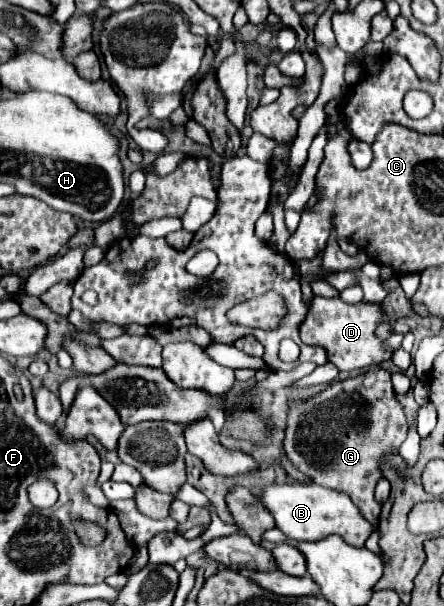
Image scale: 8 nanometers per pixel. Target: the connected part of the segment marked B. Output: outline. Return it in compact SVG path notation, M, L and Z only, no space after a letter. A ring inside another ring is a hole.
M295 483L295 485L271 485L259 491L259 497L263 505L271 511L271 515L277 521L277 527L293 541L319 541L327 535L341 535L347 543L353 543L355 547L363 547L369 535L373 533L373 525L363 519L359 507L351 501L347 493L319 487L319 485L307 485L307 483Z

